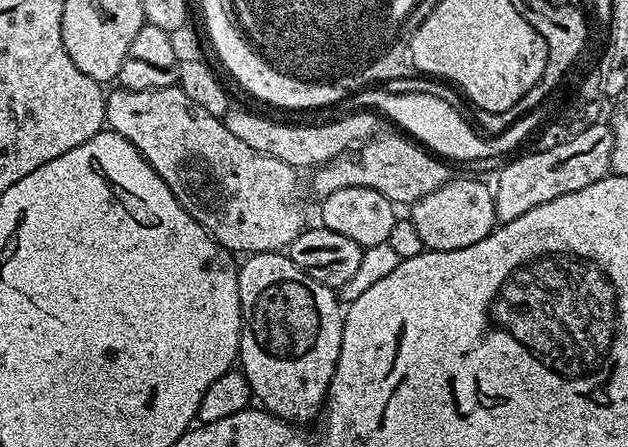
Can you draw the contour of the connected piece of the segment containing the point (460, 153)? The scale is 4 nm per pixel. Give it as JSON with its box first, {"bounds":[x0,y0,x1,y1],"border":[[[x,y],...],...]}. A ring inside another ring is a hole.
{"bounds":[352,88,494,162],"border":[[[367,88],[354,94],[352,102],[363,111],[377,112],[379,115],[382,113],[384,117],[391,118],[399,126],[395,126],[399,131],[405,132],[413,141],[443,159],[455,158],[458,162],[474,162],[477,158],[490,160],[490,150],[494,150],[494,142],[488,136],[478,135],[462,119],[460,111],[453,110],[444,99],[437,98],[436,95],[434,92],[394,95],[384,88]]]}

